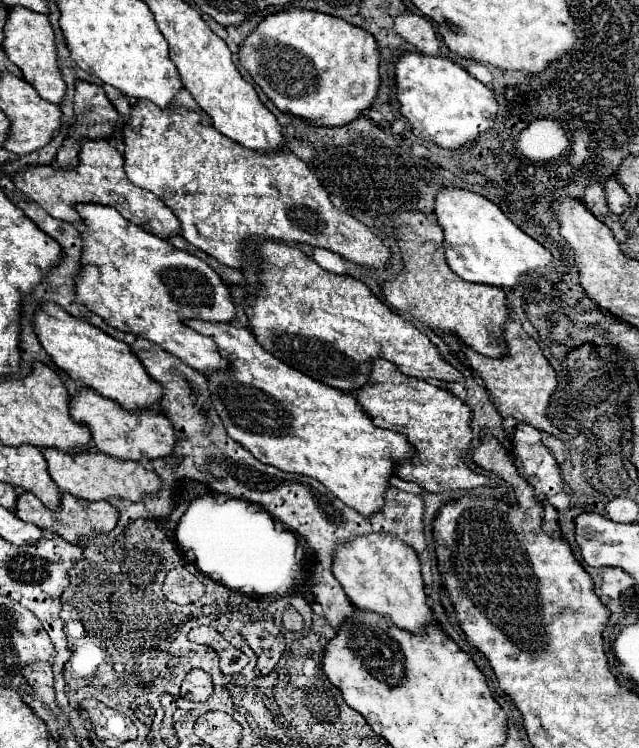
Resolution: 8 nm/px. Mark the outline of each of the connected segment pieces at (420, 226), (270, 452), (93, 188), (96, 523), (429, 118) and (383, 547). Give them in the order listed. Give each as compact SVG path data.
M394 212L390 220L396 228L404 270L382 284L384 298L396 310L412 314L428 328L448 330L480 354L504 356L506 346L502 340L502 326L508 320L506 292L500 288L490 288L486 284L466 282L448 270L448 264L442 256L442 228L432 216L422 212Z
M202 320L184 324L210 336L220 356L228 360L228 370L210 372L206 380L212 406L232 440L264 464L322 482L346 506L364 516L382 508L382 496L390 486L388 478L394 474L396 462L414 454L406 436L376 428L350 394L326 388L270 356L248 328Z
M82 140L80 144L80 162L76 168L62 170L54 166L26 166L18 170L12 176L12 182L16 188L20 188L30 200L40 204L50 216L70 222L70 224L80 224L80 216L74 210L74 204L86 202L86 204L104 204L116 208L126 220L134 222L136 226L146 228L154 236L168 238L172 234L178 234L178 220L176 216L158 200L152 192L146 192L138 186L134 186L124 172L124 158L118 154L114 146L110 146L106 140Z
M30 492L18 494L14 514L20 520L30 522L30 524L36 524L42 530L50 530L50 532L62 536L64 540L68 540L72 544L80 544L80 538L82 536L90 536L94 532L110 532L116 526L116 522L118 522L118 512L116 512L116 508L110 502L86 502L82 498L70 496L68 492L64 492L60 496L60 508L56 512L54 510L48 510L46 506L42 506L40 500L36 496L32 496Z
M408 52L398 58L394 74L400 114L410 122L414 136L434 142L440 148L456 150L494 126L498 104L492 90L450 58Z
M366 534L338 544L332 554L332 574L342 584L356 608L390 616L392 622L408 632L424 630L430 618L424 580L416 552L392 534Z

